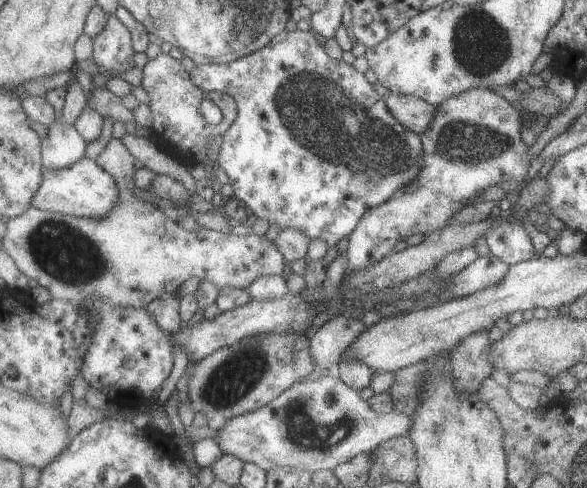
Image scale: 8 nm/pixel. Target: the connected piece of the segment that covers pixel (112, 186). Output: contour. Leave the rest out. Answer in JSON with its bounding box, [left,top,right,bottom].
[32,157,119,217]

